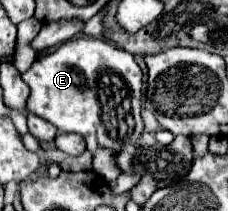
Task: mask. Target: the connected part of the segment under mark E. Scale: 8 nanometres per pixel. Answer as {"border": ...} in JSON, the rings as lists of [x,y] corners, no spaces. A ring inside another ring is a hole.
{"border":[[[74,38],[56,46],[52,52],[38,56],[22,74],[22,80],[30,86],[28,112],[52,122],[60,132],[82,134],[88,150],[94,154],[94,172],[106,182],[116,180],[120,172],[112,164],[114,154],[124,140],[134,144],[144,130],[140,118],[142,70],[134,56],[102,38]],[[130,114],[134,118],[132,136]]]}

